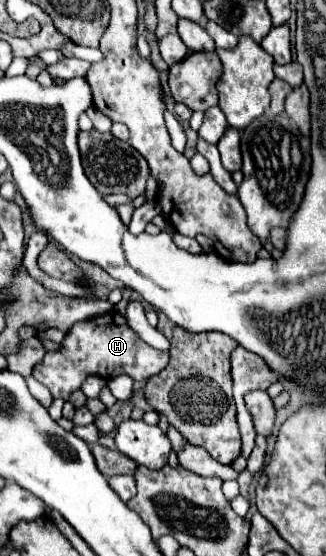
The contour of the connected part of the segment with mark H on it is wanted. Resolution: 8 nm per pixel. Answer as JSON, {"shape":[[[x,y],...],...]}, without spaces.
{"shape":[[[112,310],[111,312],[76,323],[60,343],[58,351],[46,351],[44,359],[34,367],[32,375],[50,389],[52,397],[68,401],[68,397],[80,389],[82,381],[88,375],[104,377],[106,381],[118,375],[130,375],[134,381],[148,381],[152,375],[160,373],[168,365],[168,353],[148,347],[128,325],[125,317]]]}

